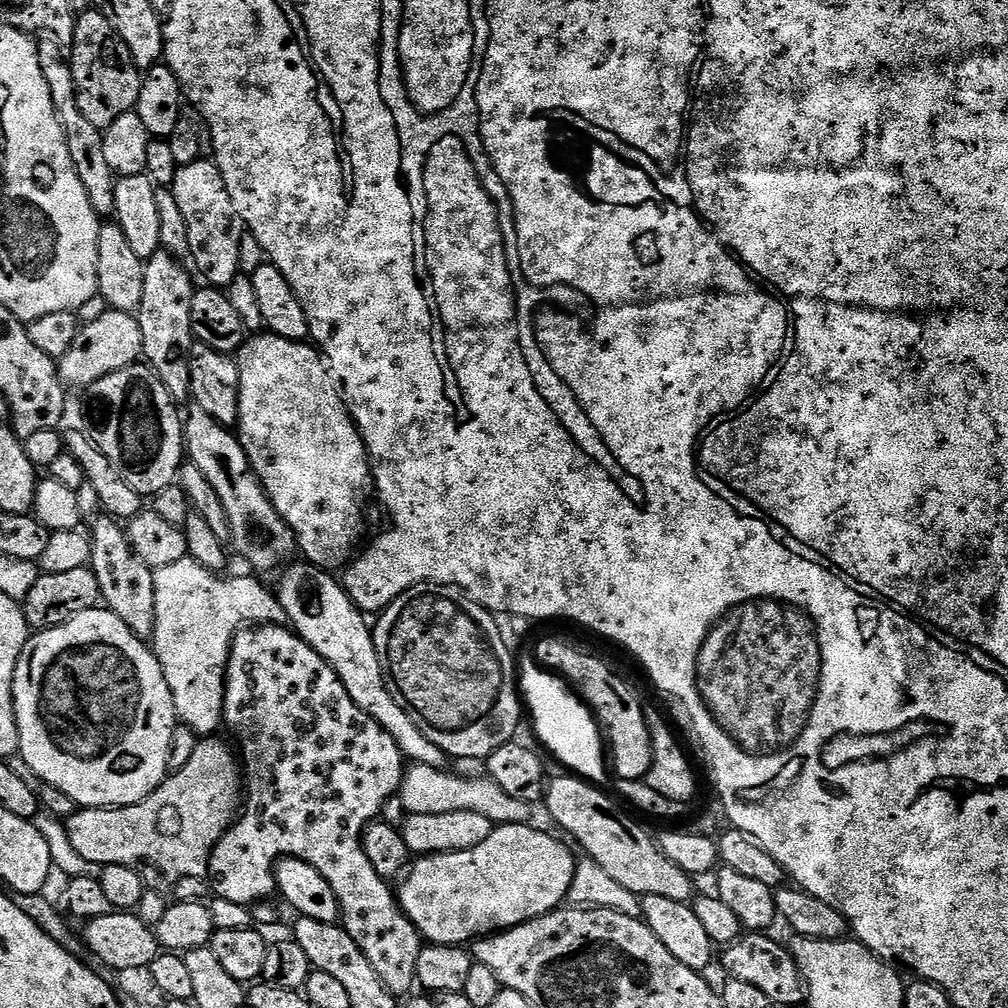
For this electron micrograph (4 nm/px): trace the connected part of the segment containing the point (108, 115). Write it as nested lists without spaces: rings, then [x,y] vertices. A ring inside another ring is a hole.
[[[89,10],[76,16],[70,63],[78,94],[78,110],[82,110],[82,118],[88,119],[95,128],[108,128],[135,109],[141,88],[141,69],[132,60],[130,46],[122,42],[114,26],[100,12]]]

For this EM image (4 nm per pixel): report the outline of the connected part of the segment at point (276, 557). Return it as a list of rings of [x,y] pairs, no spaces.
[[[197,406],[193,407],[192,410],[193,412],[189,416],[187,413],[184,420],[186,456],[195,468],[202,470],[202,478],[206,478],[206,482],[210,482],[214,494],[218,494],[218,498],[226,510],[230,525],[231,547],[232,544],[236,547],[237,554],[253,568],[249,568],[253,573],[261,574],[260,572],[272,572],[275,568],[277,570],[283,569],[293,559],[294,553],[297,551],[296,535],[290,530],[286,521],[280,517],[278,510],[274,510],[270,498],[264,493],[264,488],[260,485],[260,479],[257,478],[255,472],[250,470],[248,456],[244,453],[243,446],[240,445],[239,435],[214,418],[210,418],[210,414],[206,414],[206,410]]]

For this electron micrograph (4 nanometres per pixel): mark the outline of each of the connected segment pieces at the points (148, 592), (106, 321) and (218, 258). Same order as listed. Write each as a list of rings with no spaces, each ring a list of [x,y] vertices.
[[[100,514],[90,531],[94,578],[98,578],[98,590],[103,607],[118,614],[134,635],[148,638],[156,631],[156,603],[154,602],[154,572],[132,553],[128,533],[113,517]]]
[[[110,310],[95,322],[83,325],[70,350],[66,350],[66,354],[59,357],[60,379],[65,385],[72,387],[73,384],[80,390],[87,390],[94,382],[106,378],[106,374],[114,374],[137,363],[143,355],[142,326],[139,319],[130,312]]]
[[[201,158],[189,164],[179,165],[176,177],[170,185],[174,200],[186,218],[186,234],[190,260],[196,263],[195,271],[205,276],[213,288],[227,289],[234,278],[241,275],[239,266],[239,242],[242,233],[234,202],[226,190],[226,182],[215,159]]]

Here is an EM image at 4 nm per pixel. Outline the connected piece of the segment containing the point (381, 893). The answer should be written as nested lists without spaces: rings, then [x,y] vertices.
[[[263,624],[260,627],[245,627],[237,632],[235,640],[232,641],[232,653],[228,656],[228,672],[224,675],[224,719],[223,723],[228,724],[230,731],[236,735],[236,740],[240,743],[238,747],[239,755],[242,757],[242,768],[246,773],[246,799],[242,804],[242,811],[238,819],[229,828],[228,832],[214,846],[212,857],[208,859],[208,876],[210,877],[210,888],[216,891],[215,895],[226,902],[234,902],[245,906],[255,906],[267,901],[277,895],[276,887],[276,865],[281,858],[291,858],[294,860],[305,860],[310,866],[314,866],[323,874],[326,882],[334,890],[336,900],[340,903],[341,909],[348,916],[346,931],[348,937],[356,943],[361,954],[371,962],[373,970],[380,975],[380,980],[393,994],[401,994],[414,984],[414,973],[416,970],[416,960],[420,956],[422,947],[422,937],[417,932],[414,925],[408,921],[407,916],[400,911],[397,897],[390,889],[389,881],[383,880],[374,870],[370,858],[366,858],[364,849],[364,831],[368,825],[373,823],[381,815],[387,800],[395,797],[400,790],[400,784],[404,780],[406,771],[406,757],[400,751],[400,747],[394,742],[394,738],[375,720],[370,718],[370,714],[362,711],[350,698],[346,692],[346,686],[337,678],[336,672],[324,661],[322,654],[318,654],[311,648],[304,639],[297,636],[291,627],[281,624]]]

